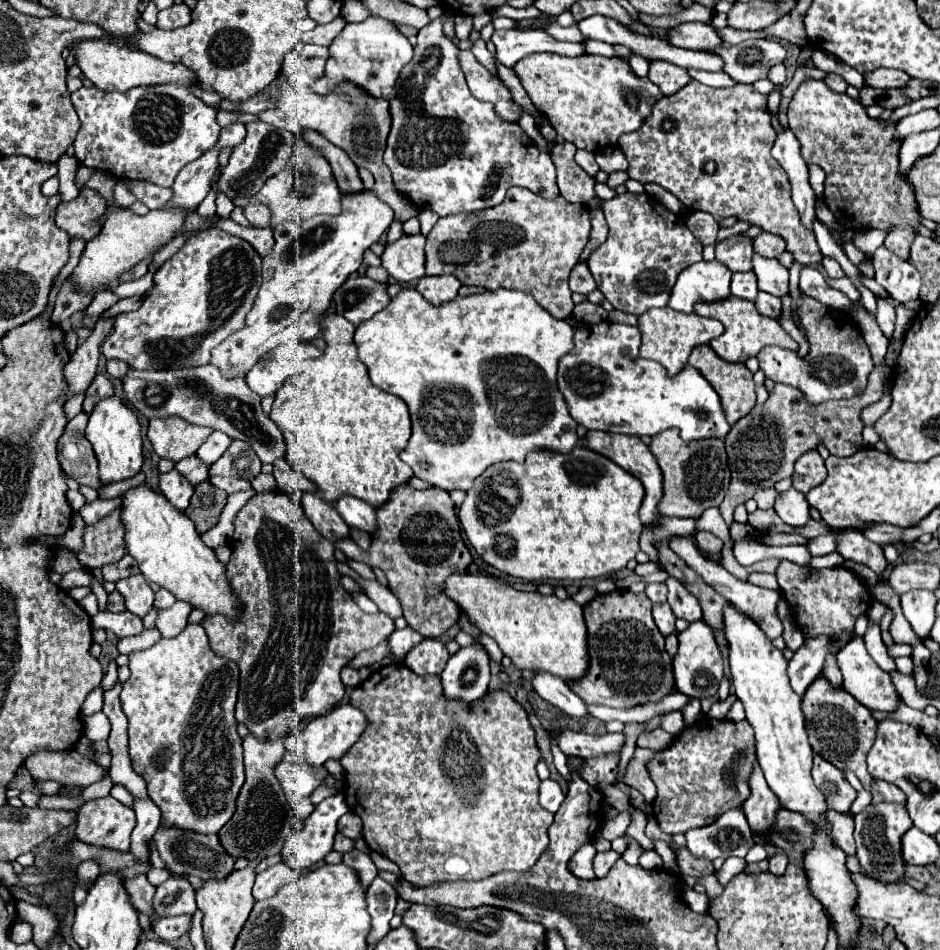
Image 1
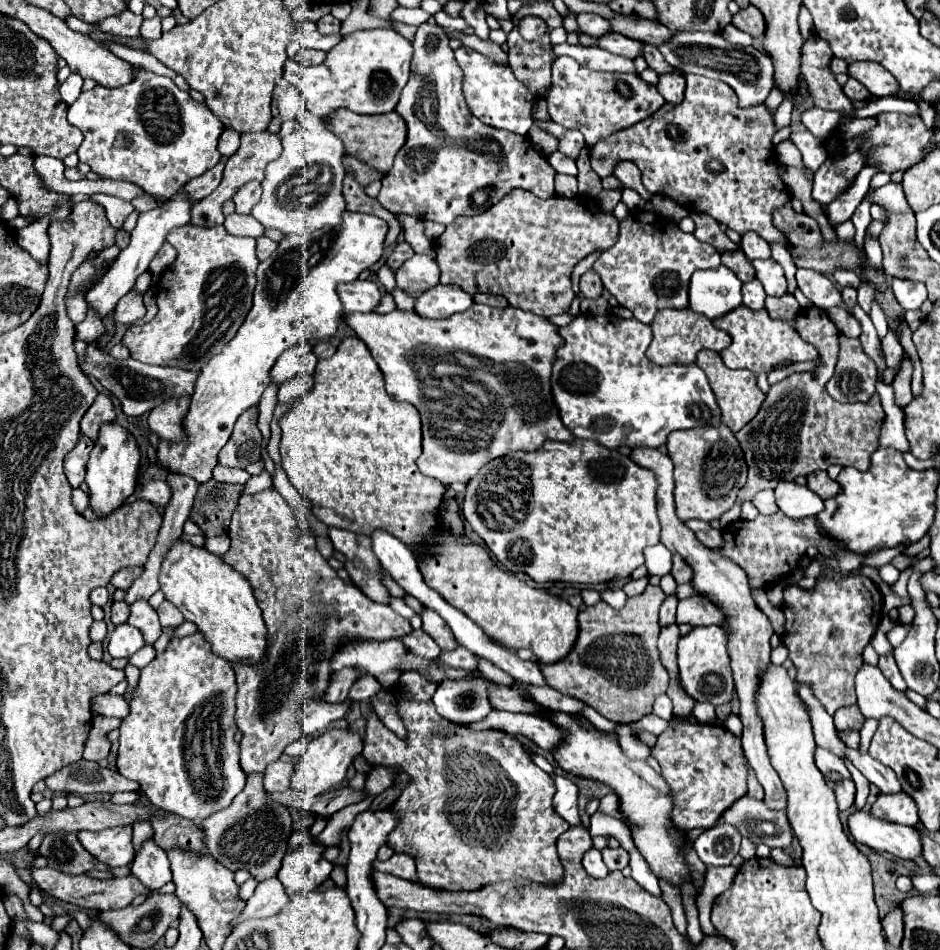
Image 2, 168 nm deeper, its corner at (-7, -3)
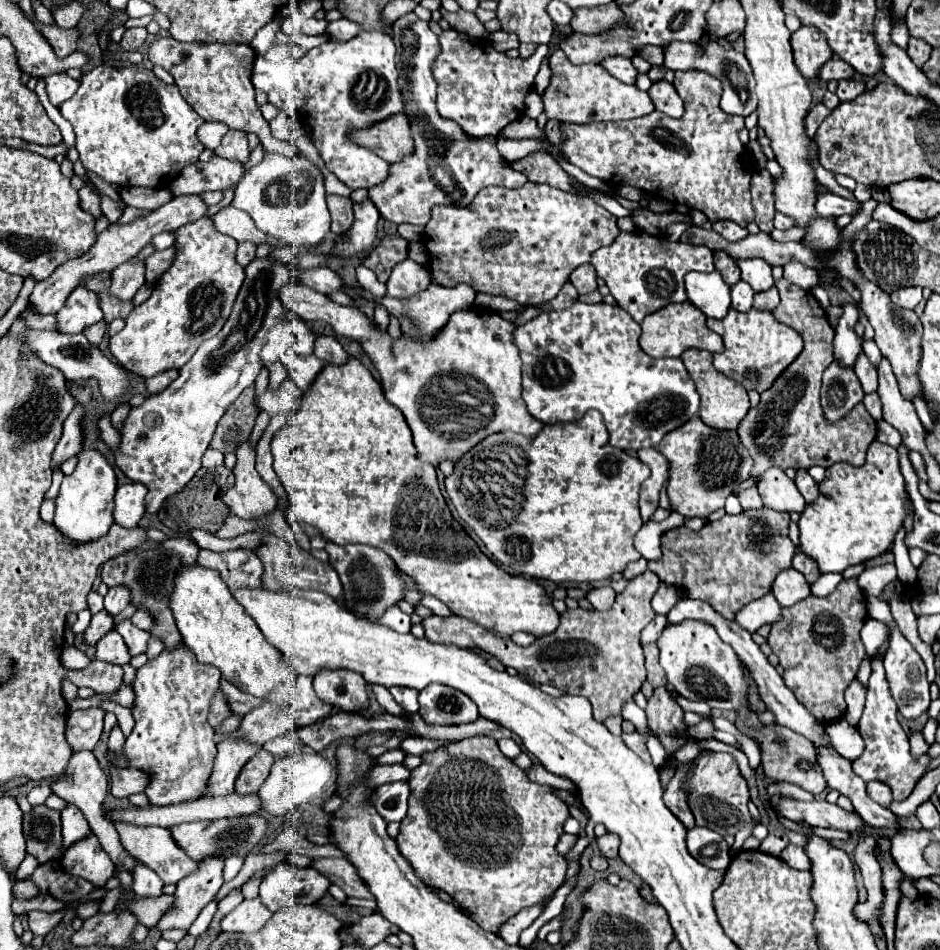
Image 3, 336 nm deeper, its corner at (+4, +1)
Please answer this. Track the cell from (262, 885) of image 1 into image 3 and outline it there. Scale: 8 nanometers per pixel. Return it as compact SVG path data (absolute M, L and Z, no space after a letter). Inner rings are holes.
M261 898L243 900L235 910L221 918L223 932L255 932L265 926L265 922L273 916L271 910L261 906Z

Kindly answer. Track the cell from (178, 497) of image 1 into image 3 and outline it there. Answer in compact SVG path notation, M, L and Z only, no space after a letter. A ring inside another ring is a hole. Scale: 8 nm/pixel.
M129 482L117 487L115 494L115 512L113 518L121 526L137 526L141 516L145 514L145 486L139 482Z

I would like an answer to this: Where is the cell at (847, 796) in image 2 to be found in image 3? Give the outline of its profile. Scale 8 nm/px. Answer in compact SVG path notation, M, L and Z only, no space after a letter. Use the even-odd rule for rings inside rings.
M765 726L763 730L749 730L747 734L757 740L759 748L763 752L761 768L771 780L797 784L811 794L821 794L821 792L827 790L825 776L821 776L821 766L817 766L815 746L807 738L803 738L803 736L799 736L793 730L783 728L783 726ZM777 740L783 740L783 746Z

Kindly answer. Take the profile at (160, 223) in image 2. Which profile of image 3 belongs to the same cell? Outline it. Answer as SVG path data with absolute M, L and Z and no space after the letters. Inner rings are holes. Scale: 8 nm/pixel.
M85 286L75 288L67 298L65 306L57 312L59 332L67 332L67 334L81 332L85 326L97 324L99 320L103 320L99 294Z

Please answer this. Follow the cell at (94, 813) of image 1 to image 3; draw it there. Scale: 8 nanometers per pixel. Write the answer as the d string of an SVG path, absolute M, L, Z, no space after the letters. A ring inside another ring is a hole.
M93 832L65 850L65 856L61 858L61 868L67 874L75 874L93 882L95 886L105 886L107 878L111 878L115 872L113 860L101 848Z

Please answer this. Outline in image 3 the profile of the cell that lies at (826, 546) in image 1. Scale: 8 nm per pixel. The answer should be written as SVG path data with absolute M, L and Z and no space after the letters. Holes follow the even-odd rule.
M795 568L781 571L773 582L773 594L781 606L793 606L809 596L809 584Z

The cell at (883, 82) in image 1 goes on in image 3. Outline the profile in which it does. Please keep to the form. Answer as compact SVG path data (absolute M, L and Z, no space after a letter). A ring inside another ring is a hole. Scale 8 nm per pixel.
M829 60L829 62L825 62L825 66L819 72L819 78L823 82L827 82L827 80L849 80L855 76L857 76L857 70L853 70L845 60Z

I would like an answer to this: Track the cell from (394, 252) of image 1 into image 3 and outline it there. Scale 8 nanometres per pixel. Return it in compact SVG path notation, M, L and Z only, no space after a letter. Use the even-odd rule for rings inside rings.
M407 258L407 260L399 262L393 268L391 278L387 280L387 296L391 296L391 298L407 298L407 296L419 294L429 284L431 284L429 270Z

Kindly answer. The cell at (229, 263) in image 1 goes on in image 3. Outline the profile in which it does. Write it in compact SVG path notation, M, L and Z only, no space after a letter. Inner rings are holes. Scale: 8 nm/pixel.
M201 218L193 224L185 224L177 228L175 230L175 258L171 262L171 268L159 278L151 298L143 302L141 306L137 306L125 320L125 328L109 340L109 348L115 360L121 366L141 374L143 378L161 374L171 368L181 370L183 364L189 362L191 354L195 354L195 350L201 346L201 342L213 338L223 328L223 324L227 322L231 314L233 302L245 278L243 268L235 262L235 250L237 250L237 242L217 232L211 218Z

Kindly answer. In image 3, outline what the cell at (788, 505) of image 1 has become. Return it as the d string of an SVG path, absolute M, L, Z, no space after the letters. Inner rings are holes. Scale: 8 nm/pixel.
M769 468L757 488L763 504L777 512L803 512L807 506L795 482L779 468Z

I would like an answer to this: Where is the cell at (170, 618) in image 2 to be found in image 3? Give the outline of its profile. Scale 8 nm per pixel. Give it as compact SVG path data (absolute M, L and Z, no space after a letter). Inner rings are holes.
M139 610L137 614L131 616L131 622L137 624L141 630L151 630L153 628L153 614L149 610Z

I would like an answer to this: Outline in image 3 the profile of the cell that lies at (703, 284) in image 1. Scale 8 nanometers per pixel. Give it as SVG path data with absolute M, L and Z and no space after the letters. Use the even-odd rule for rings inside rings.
M689 272L685 276L685 290L687 298L693 306L697 306L709 318L725 318L731 306L729 286L723 282L721 274L709 272Z

